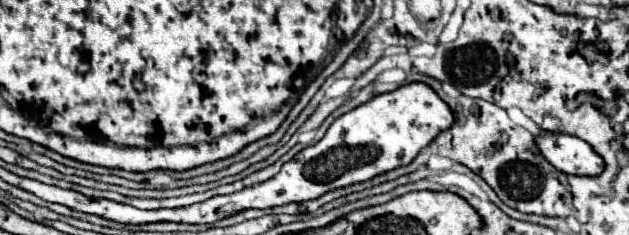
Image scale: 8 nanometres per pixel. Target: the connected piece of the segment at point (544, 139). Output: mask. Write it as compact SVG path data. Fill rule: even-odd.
M543 132L535 136L535 144L543 158L565 174L597 176L603 172L603 160L581 138L561 132Z

